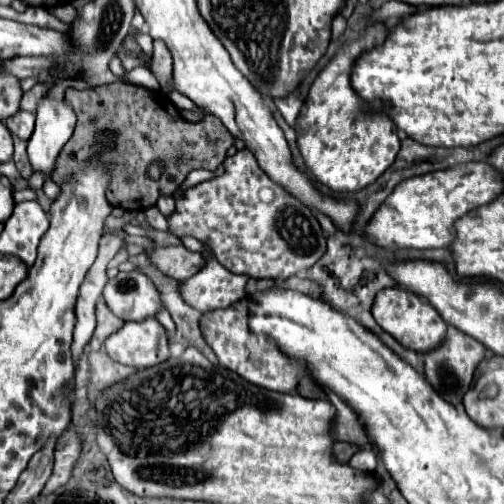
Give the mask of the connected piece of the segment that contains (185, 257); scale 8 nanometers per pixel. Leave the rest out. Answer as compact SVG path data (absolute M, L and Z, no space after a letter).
M184 245L154 247L150 251L150 263L158 267L164 275L176 281L186 281L200 271L202 255L188 251Z

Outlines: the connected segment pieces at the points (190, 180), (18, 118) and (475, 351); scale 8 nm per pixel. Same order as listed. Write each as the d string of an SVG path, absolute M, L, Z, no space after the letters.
M219 166L218 169L214 172L205 169L197 169L191 171L188 174L187 178L185 179L185 182L183 182L182 185L178 188L178 190L176 190L173 197L176 199L181 197L185 189L188 189L189 187L193 187L205 180L209 180L211 178L220 176L224 173L224 171L225 170L223 166Z
M18 111L16 115L12 115L10 119L6 119L6 127L18 135L22 141L28 141L32 131L34 131L34 115L26 113L26 111Z
M450 327L448 335L444 339L444 343L434 349L432 353L426 353L426 361L424 361L424 375L428 373L428 383L438 389L438 393L452 405L460 407L462 403L462 395L468 391L470 383L472 383L472 375L474 369L478 365L480 359L484 359L486 355L486 347L480 345L478 341L474 341L472 337L466 337L464 333L460 333L458 329Z

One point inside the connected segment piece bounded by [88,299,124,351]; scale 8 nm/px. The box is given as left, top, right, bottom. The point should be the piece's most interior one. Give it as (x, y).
(107, 323)

